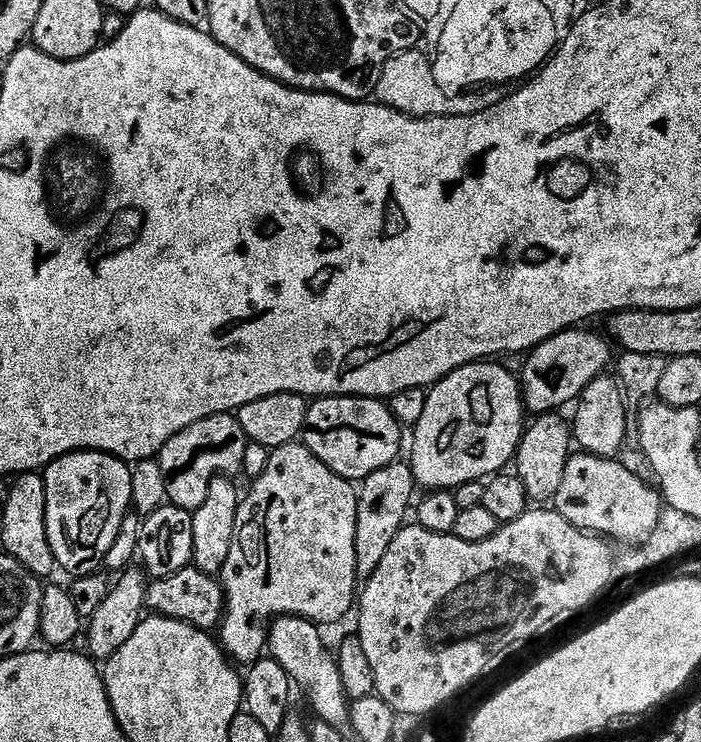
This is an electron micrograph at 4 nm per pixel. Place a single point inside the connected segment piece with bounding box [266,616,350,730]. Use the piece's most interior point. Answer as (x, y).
(296, 643)

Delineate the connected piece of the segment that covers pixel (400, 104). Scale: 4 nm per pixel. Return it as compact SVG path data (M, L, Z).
M413 50L400 52L385 62L384 67L380 69L374 96L379 103L404 112L408 116L465 116L471 112L480 112L483 108L489 108L491 104L500 103L501 93L496 92L499 91L484 90L479 94L456 95L445 92L434 78L431 59L425 53L423 56L420 50Z

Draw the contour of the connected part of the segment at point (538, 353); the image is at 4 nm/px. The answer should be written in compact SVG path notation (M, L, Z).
M577 326L566 332L559 332L542 342L528 353L526 368L522 373L524 407L532 414L552 414L579 400L580 395L602 375L613 363L614 344L607 335L587 332L587 327Z

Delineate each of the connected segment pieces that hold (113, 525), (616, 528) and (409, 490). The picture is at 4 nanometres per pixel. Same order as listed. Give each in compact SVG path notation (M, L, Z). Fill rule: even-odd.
M72 452L43 469L46 482L46 534L50 538L50 548L61 569L69 572L69 577L91 576L101 571L114 538L122 530L122 522L132 508L132 469L125 461L106 452Z
M573 454L566 462L566 474L562 478L554 508L575 528L639 546L652 537L658 526L662 497L653 485L652 489L642 477L635 476L620 462L619 459L606 456Z
M408 462L382 466L382 470L374 470L374 474L367 476L359 485L358 526L354 530L354 556L358 558L358 574L362 578L372 576L374 570L378 570L386 550L390 550L390 542L394 542L398 530L402 530L405 524L409 523L410 513L414 508L412 495L415 492L418 492L418 485L412 473L412 465Z

